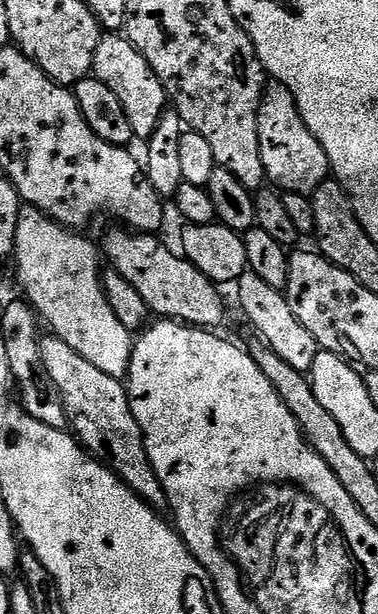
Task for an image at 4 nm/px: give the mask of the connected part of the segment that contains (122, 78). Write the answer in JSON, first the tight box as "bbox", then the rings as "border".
{"bbox":[92,31,168,139],"border":[[[110,31],[98,41],[92,73],[105,85],[112,87],[116,99],[120,99],[125,113],[128,114],[128,120],[132,123],[135,138],[149,139],[152,131],[156,131],[162,114],[167,112],[168,98],[166,88],[152,71],[148,59],[144,59],[144,55],[140,55],[140,51],[125,35]]]}

